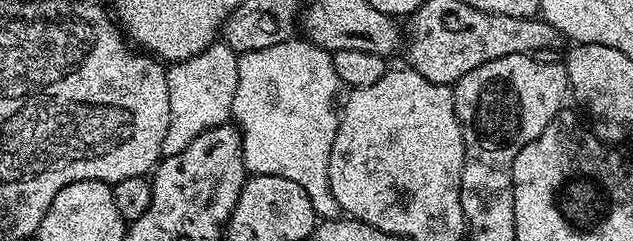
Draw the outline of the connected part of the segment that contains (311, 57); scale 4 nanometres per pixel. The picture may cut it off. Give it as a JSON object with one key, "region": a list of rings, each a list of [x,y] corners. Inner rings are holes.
{"region":[[[289,41],[270,45],[270,49],[245,51],[238,58],[238,89],[234,93],[231,118],[240,128],[240,148],[244,150],[244,170],[252,175],[286,177],[302,185],[321,220],[339,219],[342,212],[334,193],[330,193],[328,158],[334,145],[338,107],[336,94],[342,91],[338,73],[334,73],[332,55],[307,41]]]}

